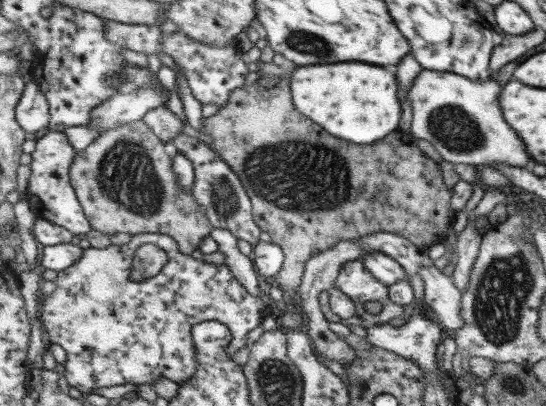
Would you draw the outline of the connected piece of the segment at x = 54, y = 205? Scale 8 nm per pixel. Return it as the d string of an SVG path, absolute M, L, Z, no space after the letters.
M47 130L41 133L36 139L35 150L31 154L31 175L26 199L38 218L63 226L75 235L88 236L93 229L78 200L70 177L70 170L77 155L78 152L71 146L69 136L65 132Z

